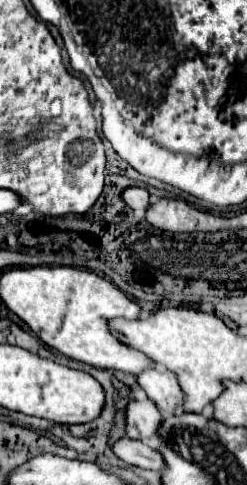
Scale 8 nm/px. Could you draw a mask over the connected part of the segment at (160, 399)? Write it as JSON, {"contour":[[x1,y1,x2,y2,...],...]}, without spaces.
{"contour":[[147,369,137,375,137,383,147,393,147,397,157,405,159,413,175,413,177,405,183,403,183,393,179,393,177,377,167,369]]}

